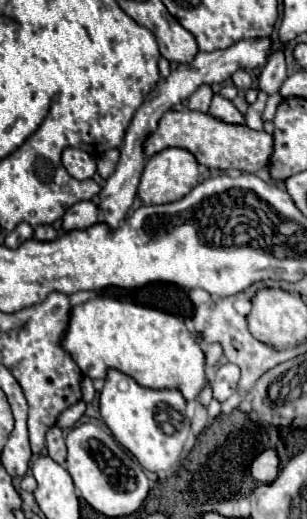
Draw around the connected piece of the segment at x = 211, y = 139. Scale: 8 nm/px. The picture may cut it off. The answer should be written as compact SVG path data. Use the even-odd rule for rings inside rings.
M167 111L155 133L149 135L145 141L145 153L151 157L151 153L159 153L167 147L181 147L191 151L197 161L209 169L229 169L235 167L245 173L257 173L259 169L269 165L271 153L273 153L273 137L263 131L249 129L247 125L235 125L235 123L225 123L209 113L201 111Z

